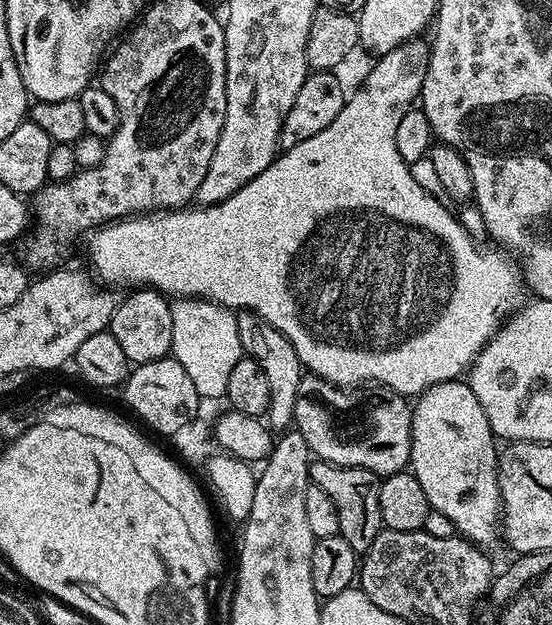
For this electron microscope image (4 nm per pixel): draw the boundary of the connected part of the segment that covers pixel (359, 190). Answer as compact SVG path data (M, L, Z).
M419 37L408 39L397 49L378 56L374 60L375 68L363 79L363 87L357 88L352 95L350 92L333 125L325 125L321 133L313 133L313 137L307 138L306 141L276 154L274 161L265 170L257 173L253 181L237 189L237 193L233 193L225 201L195 205L190 209L171 209L166 213L148 213L116 219L114 223L108 223L90 232L86 240L87 255L91 258L90 270L107 285L124 283L127 289L151 288L162 291L168 297L210 299L211 302L220 303L228 309L248 307L253 314L260 315L258 318L262 322L268 323L276 331L285 333L297 357L310 374L312 371L313 374L320 375L325 382L336 383L339 387L355 387L358 383L380 383L381 386L387 387L383 389L396 395L418 397L435 383L459 379L462 371L464 374L470 368L479 351L500 326L499 314L502 313L503 306L525 291L525 284L522 271L502 250L482 251L467 236L466 229L455 220L454 213L450 211L452 208L442 198L434 199L415 180L415 175L411 172L414 170L403 160L401 153L397 153L397 125L401 122L401 117L405 117L405 113L412 110L414 103L411 102L420 98L427 76L431 49L421 40Z

